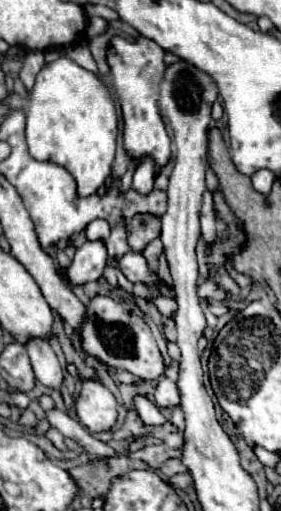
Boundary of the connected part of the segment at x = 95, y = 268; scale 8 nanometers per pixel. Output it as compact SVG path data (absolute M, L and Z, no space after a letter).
M104 239L86 241L80 249L76 249L72 265L64 273L70 277L70 283L74 283L74 285L82 285L86 281L96 281L104 273L106 259L108 259L108 253L106 253Z

